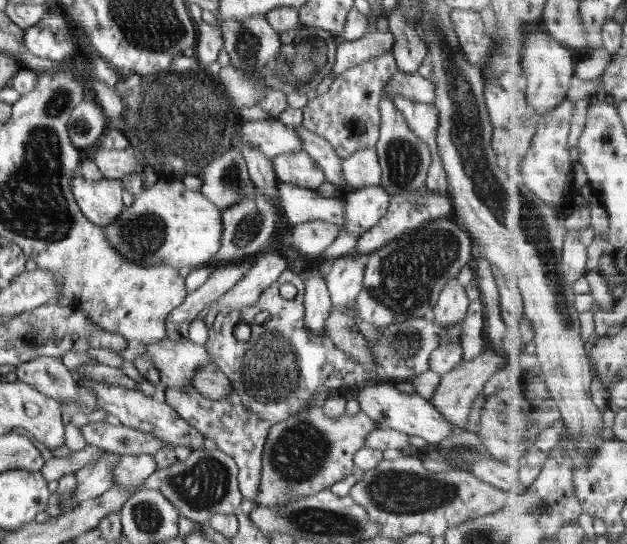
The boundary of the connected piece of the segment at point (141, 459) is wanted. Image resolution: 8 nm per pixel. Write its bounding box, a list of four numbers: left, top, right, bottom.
[112,455,157,491]

